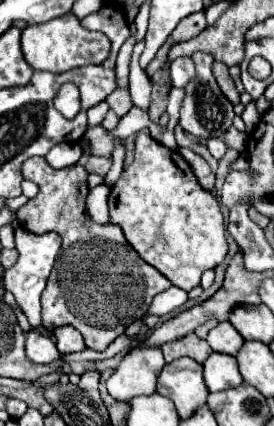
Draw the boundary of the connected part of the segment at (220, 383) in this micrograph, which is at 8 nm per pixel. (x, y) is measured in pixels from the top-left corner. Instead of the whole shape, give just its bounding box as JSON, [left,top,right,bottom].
[204,353,242,391]

